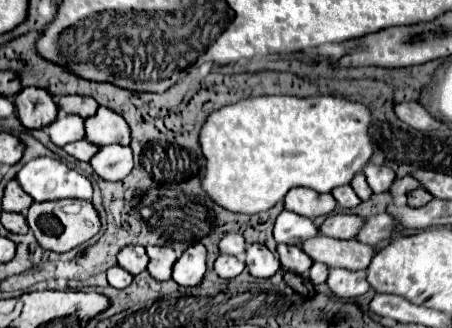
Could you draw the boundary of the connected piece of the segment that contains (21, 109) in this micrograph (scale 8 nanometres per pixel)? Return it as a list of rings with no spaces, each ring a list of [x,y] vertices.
[[[24,88],[16,96],[16,110],[18,118],[26,128],[44,128],[52,124],[58,116],[58,106],[52,100],[50,92],[44,88]]]

